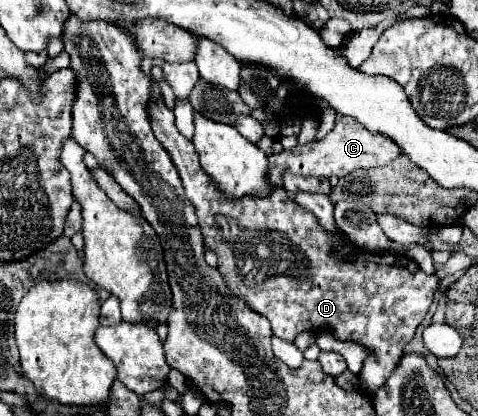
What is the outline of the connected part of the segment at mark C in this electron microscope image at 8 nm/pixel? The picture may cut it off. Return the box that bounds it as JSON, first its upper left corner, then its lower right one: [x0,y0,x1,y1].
[267,117,401,187]

